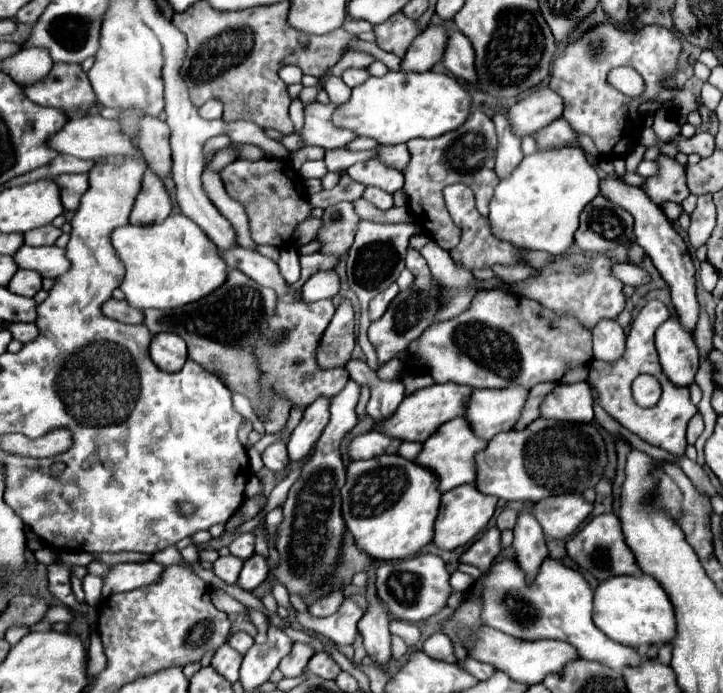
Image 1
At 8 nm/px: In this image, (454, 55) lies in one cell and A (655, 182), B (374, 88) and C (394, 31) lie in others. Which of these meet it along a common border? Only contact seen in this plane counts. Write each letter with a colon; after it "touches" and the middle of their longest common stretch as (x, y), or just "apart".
A: apart
B: touches (454, 77)
C: apart

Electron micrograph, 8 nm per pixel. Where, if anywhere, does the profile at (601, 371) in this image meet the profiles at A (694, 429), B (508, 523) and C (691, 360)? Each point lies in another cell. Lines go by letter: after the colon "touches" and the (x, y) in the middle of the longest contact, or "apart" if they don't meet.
A: touches (687, 426)
B: apart
C: touches (659, 360)

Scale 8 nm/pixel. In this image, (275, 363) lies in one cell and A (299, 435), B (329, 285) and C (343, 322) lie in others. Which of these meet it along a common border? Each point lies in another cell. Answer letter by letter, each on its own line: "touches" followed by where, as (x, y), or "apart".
A: touches (316, 399)
B: touches (312, 301)
C: touches (320, 341)

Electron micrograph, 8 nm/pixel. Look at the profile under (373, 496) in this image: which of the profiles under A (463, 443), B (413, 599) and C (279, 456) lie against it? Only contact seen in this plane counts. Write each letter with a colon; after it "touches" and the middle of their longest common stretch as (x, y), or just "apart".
A: touches (432, 474)
B: touches (403, 558)
C: apart

